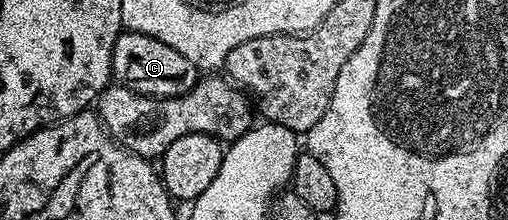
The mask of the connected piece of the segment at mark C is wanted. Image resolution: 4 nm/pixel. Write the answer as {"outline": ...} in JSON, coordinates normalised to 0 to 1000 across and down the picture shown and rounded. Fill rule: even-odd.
{"outline":[[[248,136],[234,155],[220,236],[217,314],[234,377],[262,400],[272,427],[291,427],[305,445],[348,445],[376,405],[386,368],[378,286],[354,255],[346,218],[331,218],[331,200],[268,136]]]}

